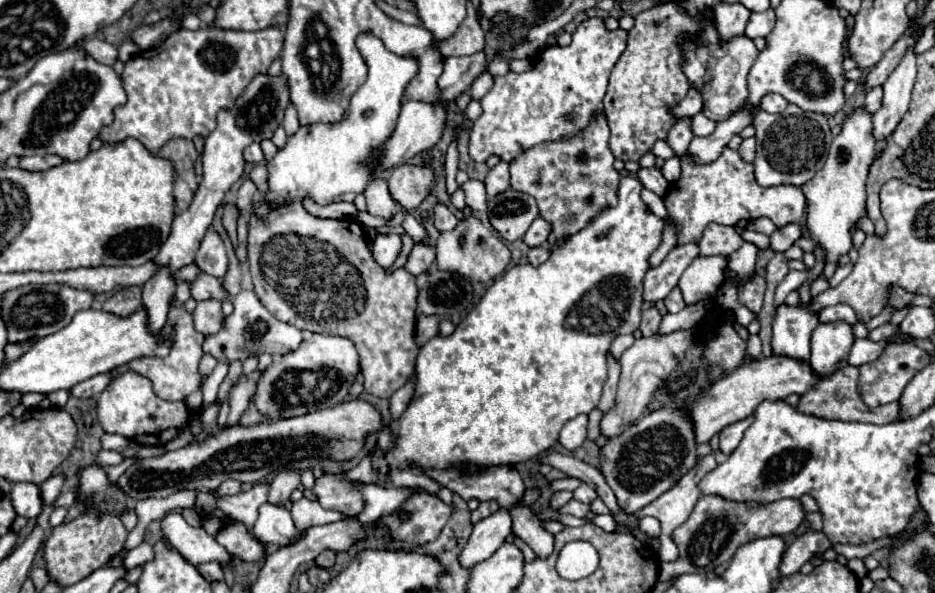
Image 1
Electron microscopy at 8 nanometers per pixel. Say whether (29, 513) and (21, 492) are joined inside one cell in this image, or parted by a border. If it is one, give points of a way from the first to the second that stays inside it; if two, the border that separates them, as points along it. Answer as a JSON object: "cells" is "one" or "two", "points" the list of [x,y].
{"cells":"one","points":[[34,506],[25,500]]}

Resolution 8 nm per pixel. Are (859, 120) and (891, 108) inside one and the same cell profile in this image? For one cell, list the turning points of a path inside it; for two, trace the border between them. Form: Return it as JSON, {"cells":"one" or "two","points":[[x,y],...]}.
{"cells":"two","points":[[872,114],[873,134],[876,138],[877,154]]}

